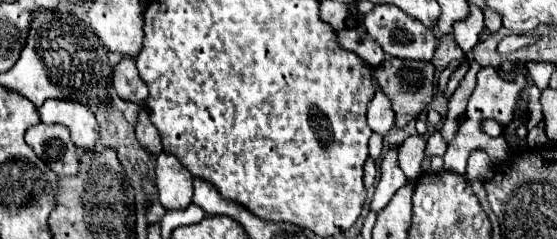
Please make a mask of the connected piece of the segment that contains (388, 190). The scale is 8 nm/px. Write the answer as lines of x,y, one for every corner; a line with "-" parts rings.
389,148
381,160
381,178
379,178
379,184
377,184
377,190
375,190
375,196
371,200
371,210
379,212
381,208
387,206
387,202
391,200
391,196
401,188
405,186
409,180
407,176
403,174
403,170
399,168
399,160
397,160
397,154
399,150
397,148

